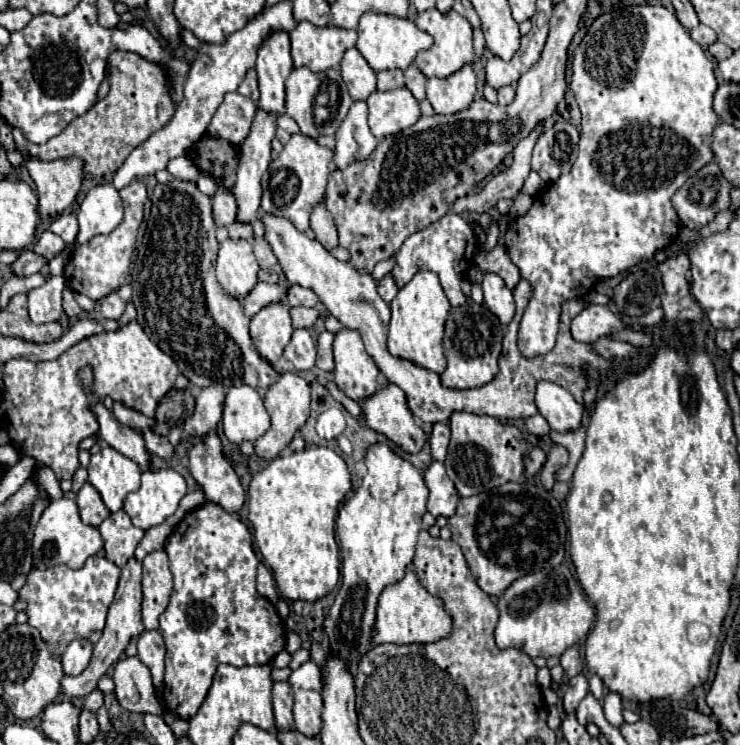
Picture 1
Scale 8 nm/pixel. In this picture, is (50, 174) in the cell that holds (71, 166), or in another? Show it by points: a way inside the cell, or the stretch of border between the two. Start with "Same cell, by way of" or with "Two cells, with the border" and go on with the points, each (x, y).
Same cell, by way of (60, 174)

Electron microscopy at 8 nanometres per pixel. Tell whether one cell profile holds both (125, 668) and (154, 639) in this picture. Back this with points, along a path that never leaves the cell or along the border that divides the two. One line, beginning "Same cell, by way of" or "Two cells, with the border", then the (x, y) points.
Two cells, with the border (137, 656), (138, 659), (140, 659), (140, 661), (142, 661), (142, 663), (144, 663), (146, 667), (148, 667), (157, 693)

